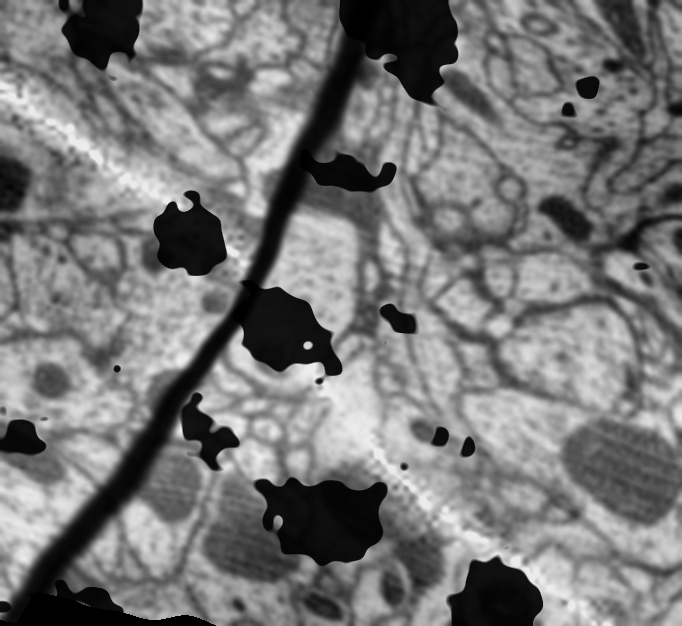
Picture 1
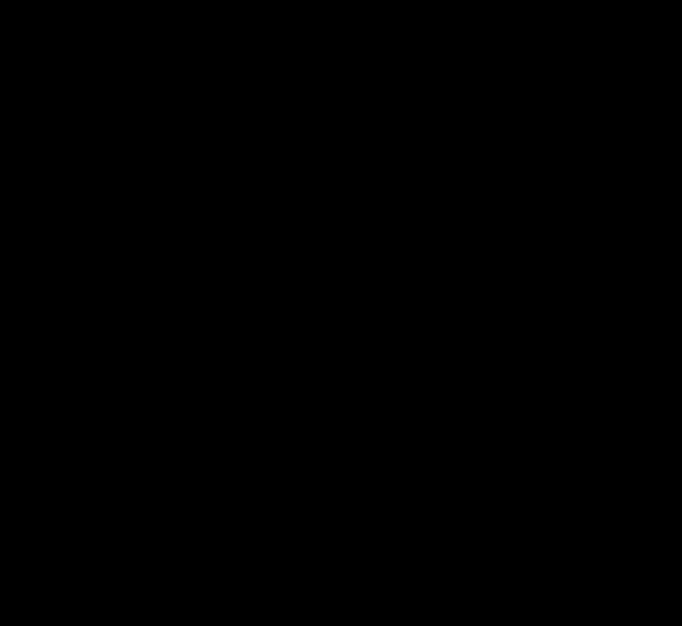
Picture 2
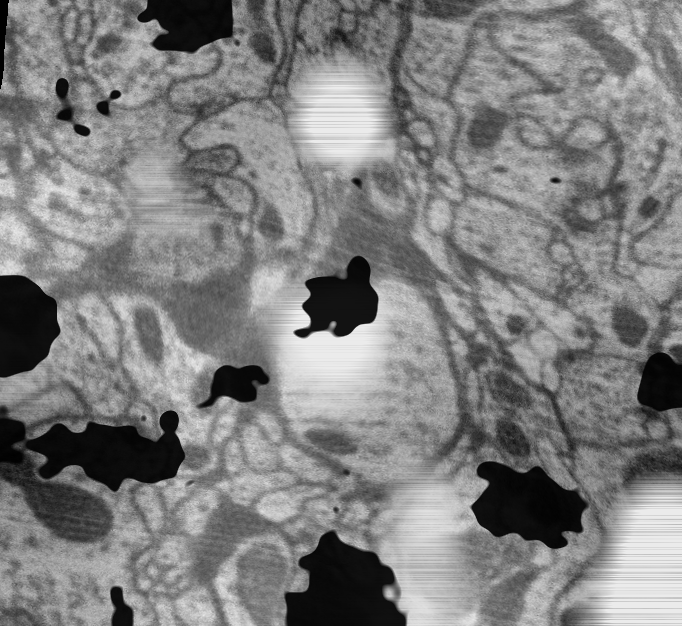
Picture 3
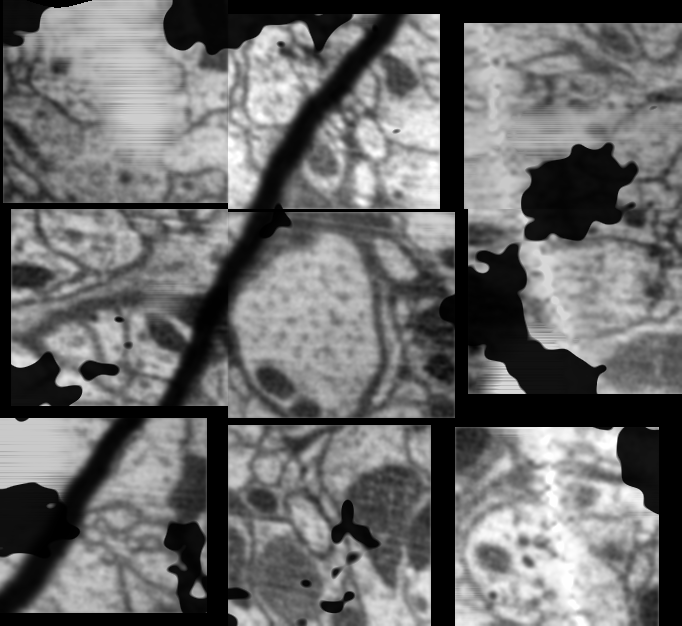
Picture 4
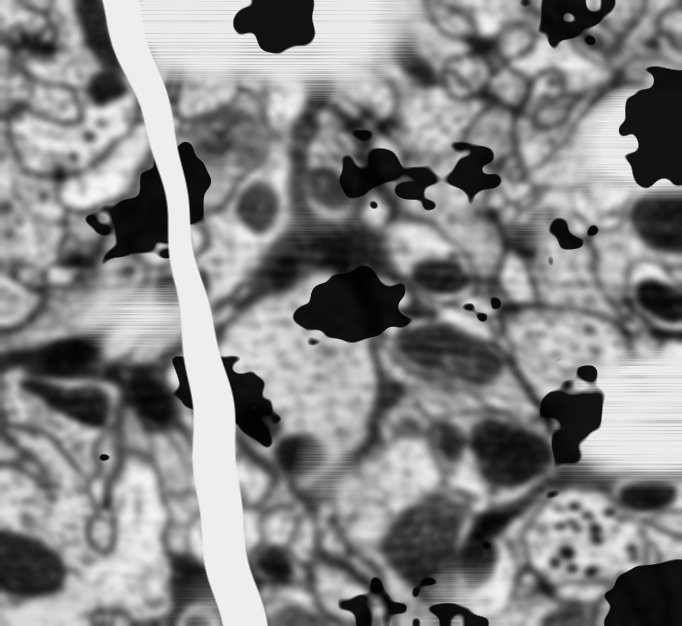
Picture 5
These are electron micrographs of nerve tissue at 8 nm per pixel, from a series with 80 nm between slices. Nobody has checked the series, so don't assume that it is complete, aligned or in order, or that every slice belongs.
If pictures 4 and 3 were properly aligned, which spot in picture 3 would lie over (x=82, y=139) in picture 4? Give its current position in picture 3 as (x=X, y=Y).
(x=115, y=116)

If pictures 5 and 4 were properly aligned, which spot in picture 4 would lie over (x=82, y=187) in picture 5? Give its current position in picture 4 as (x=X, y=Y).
(x=186, y=153)

